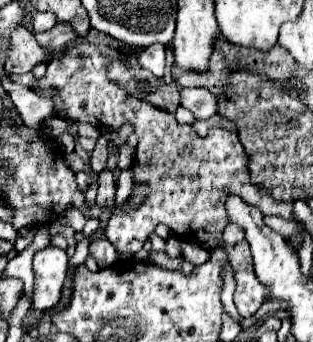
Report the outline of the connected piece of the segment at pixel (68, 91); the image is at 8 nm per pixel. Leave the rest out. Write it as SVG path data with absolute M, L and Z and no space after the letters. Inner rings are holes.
M80 42L68 48L66 56L52 60L48 64L46 78L38 80L38 88L52 96L52 86L60 90L62 104L56 106L58 114L65 115L74 122L88 122L96 128L120 128L130 122L134 126L134 134L138 136L138 146L134 154L134 184L146 184L148 190L144 194L144 204L138 208L116 208L108 226L106 238L118 252L138 252L146 238L154 232L158 224L164 224L172 230L174 236L182 240L194 240L210 250L224 248L228 252L228 262L236 274L236 292L234 304L242 318L250 318L256 310L266 302L268 288L256 280L252 268L252 254L248 242L226 244L222 240L222 230L228 226L228 214L224 208L224 200L232 194L240 196L246 204L260 208L264 214L276 214L286 220L294 220L292 202L272 200L264 188L256 188L248 180L248 156L238 140L238 134L226 132L222 128L210 128L208 138L200 138L192 126L178 124L174 114L164 112L144 100L132 98L124 88L116 86L106 70L112 60L118 60L122 52L106 45Z

